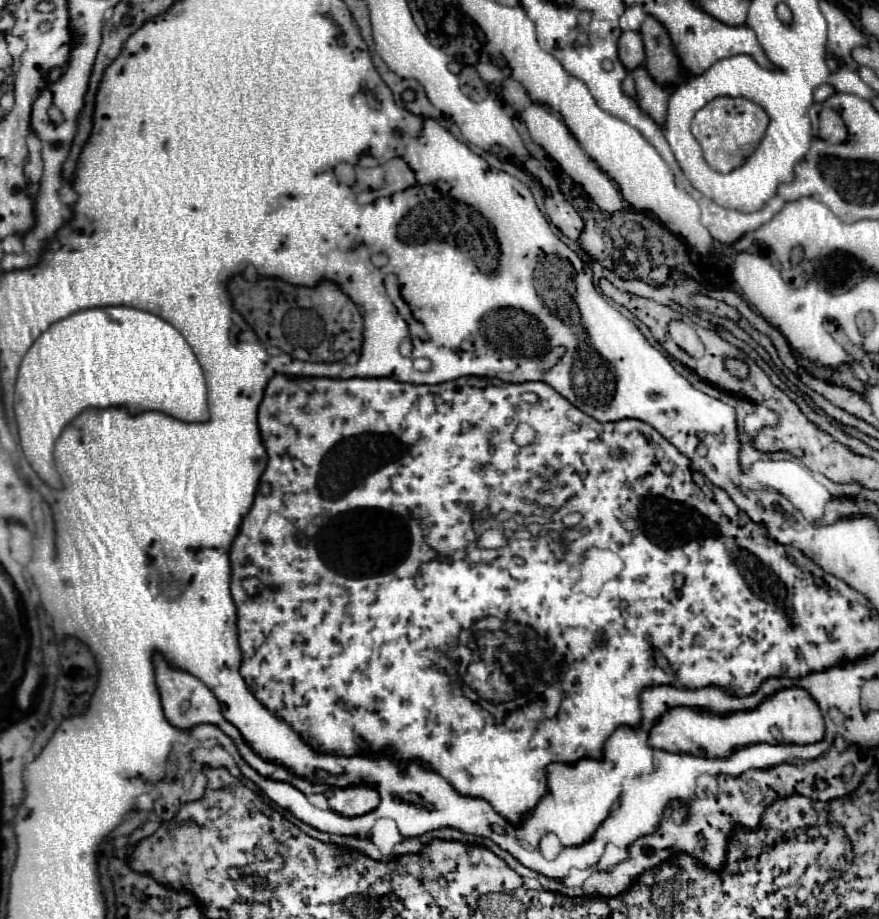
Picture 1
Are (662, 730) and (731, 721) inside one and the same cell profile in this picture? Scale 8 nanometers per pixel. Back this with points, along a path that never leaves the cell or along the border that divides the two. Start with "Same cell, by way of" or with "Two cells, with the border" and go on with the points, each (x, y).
Same cell, by way of (701, 722)

